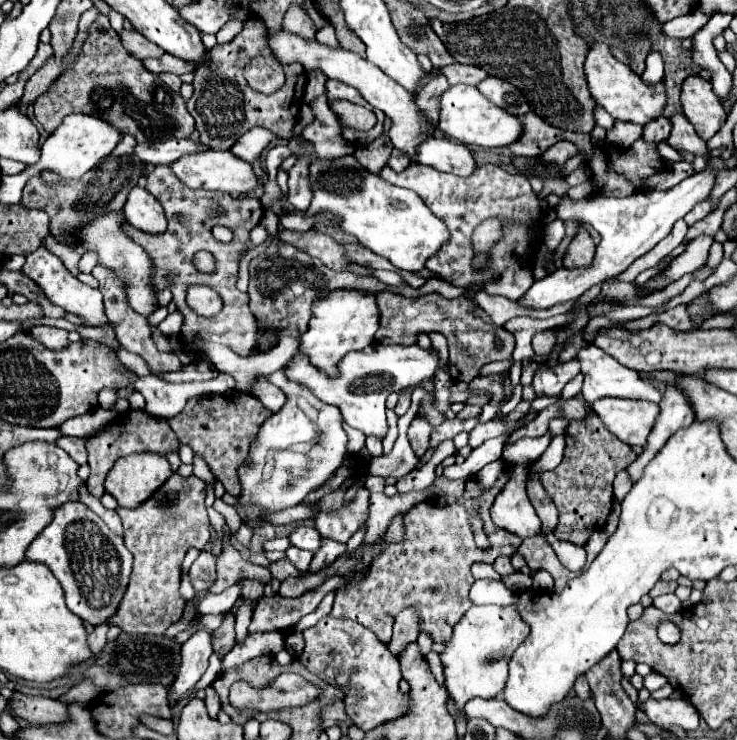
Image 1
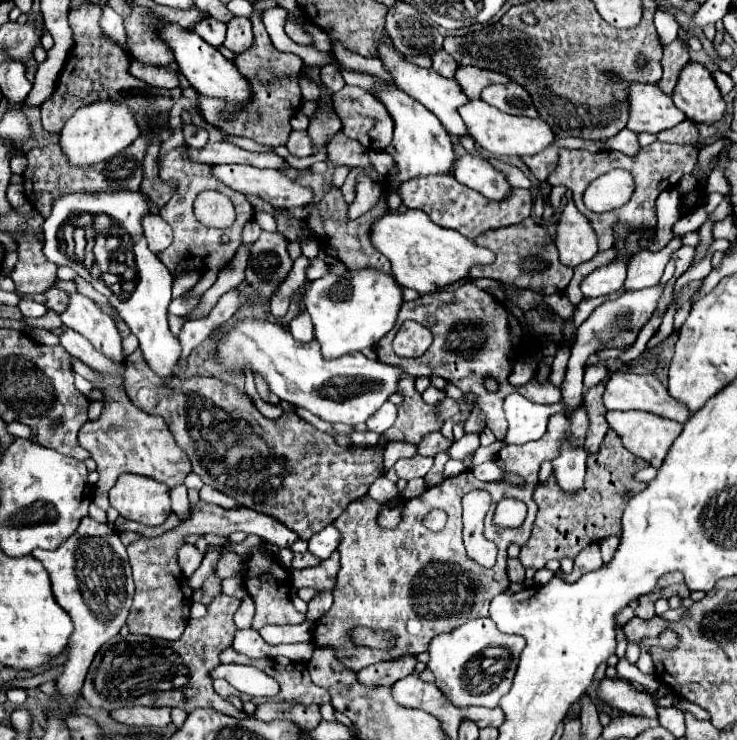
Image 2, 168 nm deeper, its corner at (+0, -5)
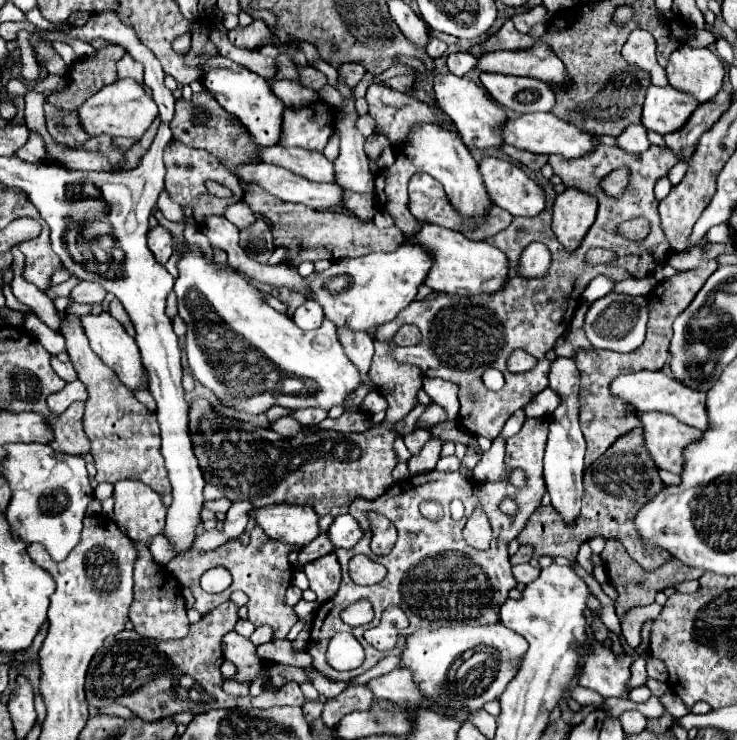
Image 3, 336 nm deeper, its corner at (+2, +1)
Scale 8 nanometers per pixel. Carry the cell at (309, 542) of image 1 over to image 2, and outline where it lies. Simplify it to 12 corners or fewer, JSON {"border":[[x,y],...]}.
{"border":[[326,526],[308,540],[308,552],[326,560],[340,540],[334,526]]}

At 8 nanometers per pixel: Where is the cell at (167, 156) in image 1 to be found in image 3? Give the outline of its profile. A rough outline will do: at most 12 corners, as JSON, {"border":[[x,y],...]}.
{"border":[[260,148],[262,162],[314,182],[336,182],[334,164],[306,148]]}

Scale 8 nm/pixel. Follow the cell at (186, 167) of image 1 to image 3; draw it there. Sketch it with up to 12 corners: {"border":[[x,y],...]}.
{"border":[[274,164],[240,166],[284,202],[314,210],[344,208],[338,184],[316,184]]}

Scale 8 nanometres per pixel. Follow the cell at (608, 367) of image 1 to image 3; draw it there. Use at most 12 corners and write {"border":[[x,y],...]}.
{"border":[[664,372],[618,376],[612,394],[640,412],[708,430],[706,394]]}

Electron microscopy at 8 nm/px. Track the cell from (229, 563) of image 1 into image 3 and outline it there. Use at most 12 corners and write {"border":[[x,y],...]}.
{"border":[[224,602],[182,640],[122,630],[86,674],[90,706],[112,702],[154,722],[178,712],[306,702],[222,690]]}

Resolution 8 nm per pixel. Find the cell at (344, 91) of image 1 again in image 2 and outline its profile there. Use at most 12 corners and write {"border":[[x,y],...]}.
{"border":[[358,86],[332,100],[346,136],[366,150],[390,144],[394,122]]}

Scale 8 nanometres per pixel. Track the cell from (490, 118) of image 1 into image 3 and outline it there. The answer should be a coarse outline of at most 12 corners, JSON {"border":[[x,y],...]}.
{"border":[[552,112],[508,120],[504,140],[532,154],[582,158],[592,132]]}

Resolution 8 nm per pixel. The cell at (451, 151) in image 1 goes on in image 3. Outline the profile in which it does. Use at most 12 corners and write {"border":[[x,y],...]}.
{"border":[[484,158],[492,200],[512,216],[538,216],[544,190],[518,166]]}

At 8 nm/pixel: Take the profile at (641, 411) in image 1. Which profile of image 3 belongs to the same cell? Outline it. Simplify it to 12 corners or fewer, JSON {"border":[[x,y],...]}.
{"border":[[644,414],[658,468],[682,474],[684,448],[702,432],[668,414]]}

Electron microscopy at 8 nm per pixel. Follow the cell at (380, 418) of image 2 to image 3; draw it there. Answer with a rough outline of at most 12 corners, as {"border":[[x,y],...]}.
{"border":[[370,392],[362,402],[362,410],[378,414],[386,410],[384,396]]}

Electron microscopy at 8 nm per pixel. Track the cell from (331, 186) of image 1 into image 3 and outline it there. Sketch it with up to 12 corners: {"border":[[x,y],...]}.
{"border":[[426,224],[418,236],[436,262],[434,292],[496,294],[508,258],[488,242]]}

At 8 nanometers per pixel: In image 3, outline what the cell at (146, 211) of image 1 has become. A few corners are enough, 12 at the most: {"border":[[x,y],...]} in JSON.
{"border":[[156,226],[148,248],[160,264],[172,256],[172,234]]}

